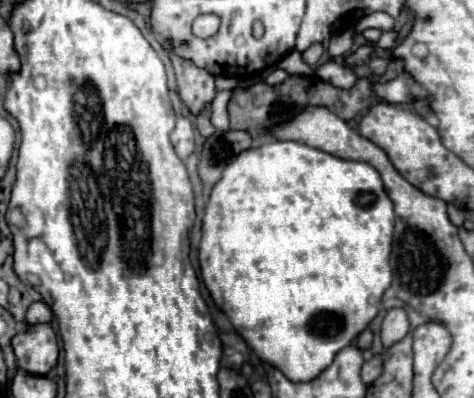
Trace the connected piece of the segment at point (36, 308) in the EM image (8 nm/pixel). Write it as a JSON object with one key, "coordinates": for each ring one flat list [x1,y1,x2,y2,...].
{"coordinates":[[34,302,28,308,28,314,26,314,28,324,42,324,42,322,50,322,50,320,52,320,52,310,44,302]]}

